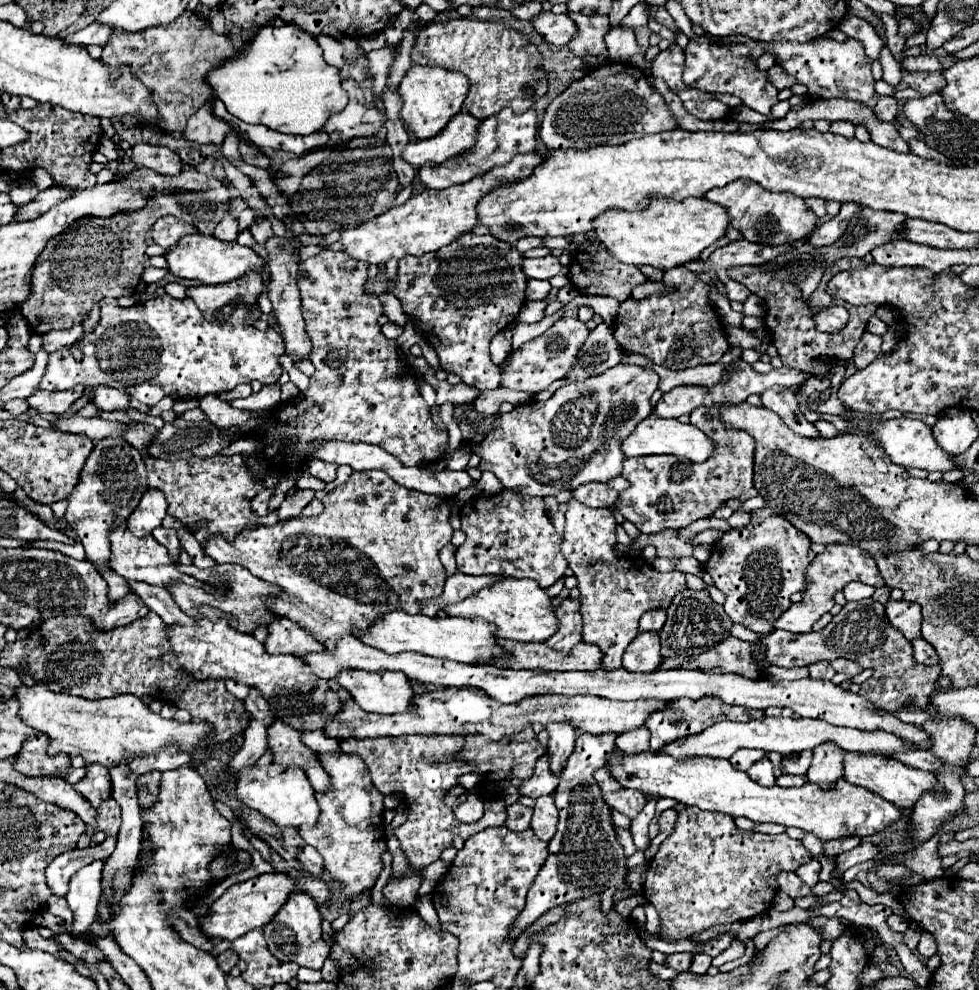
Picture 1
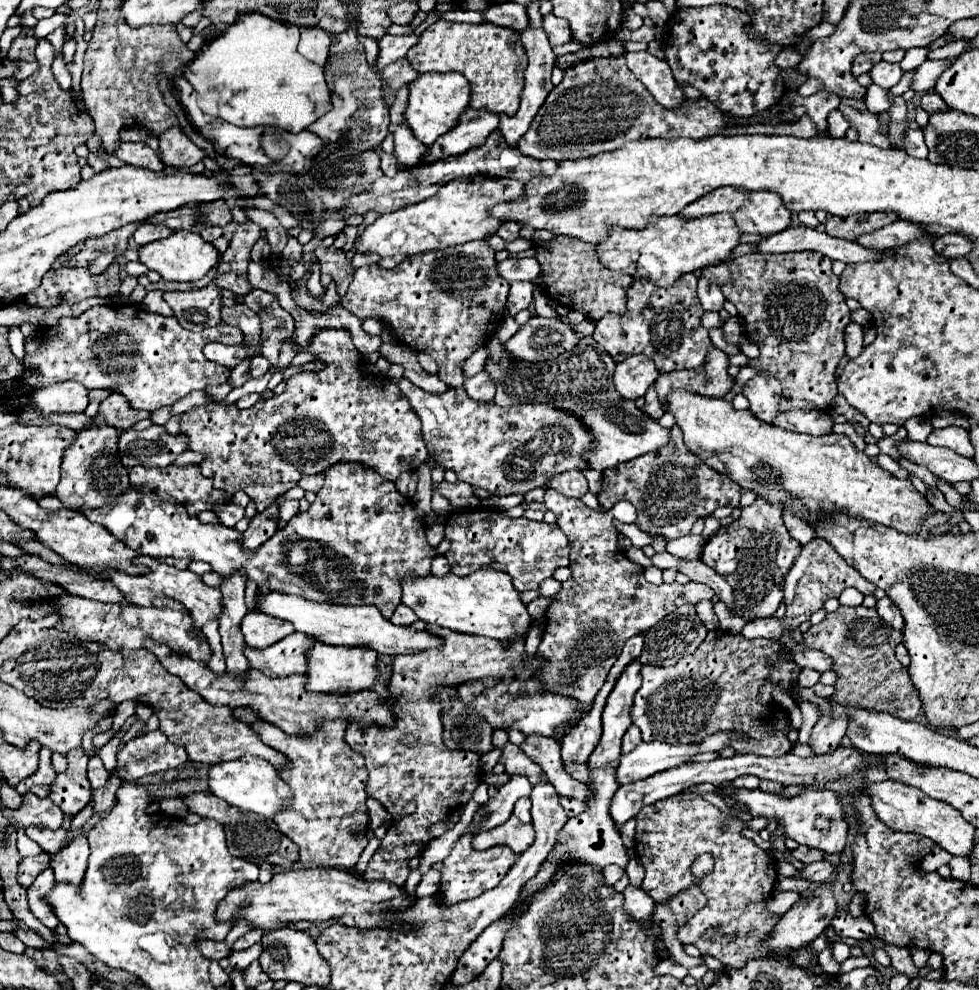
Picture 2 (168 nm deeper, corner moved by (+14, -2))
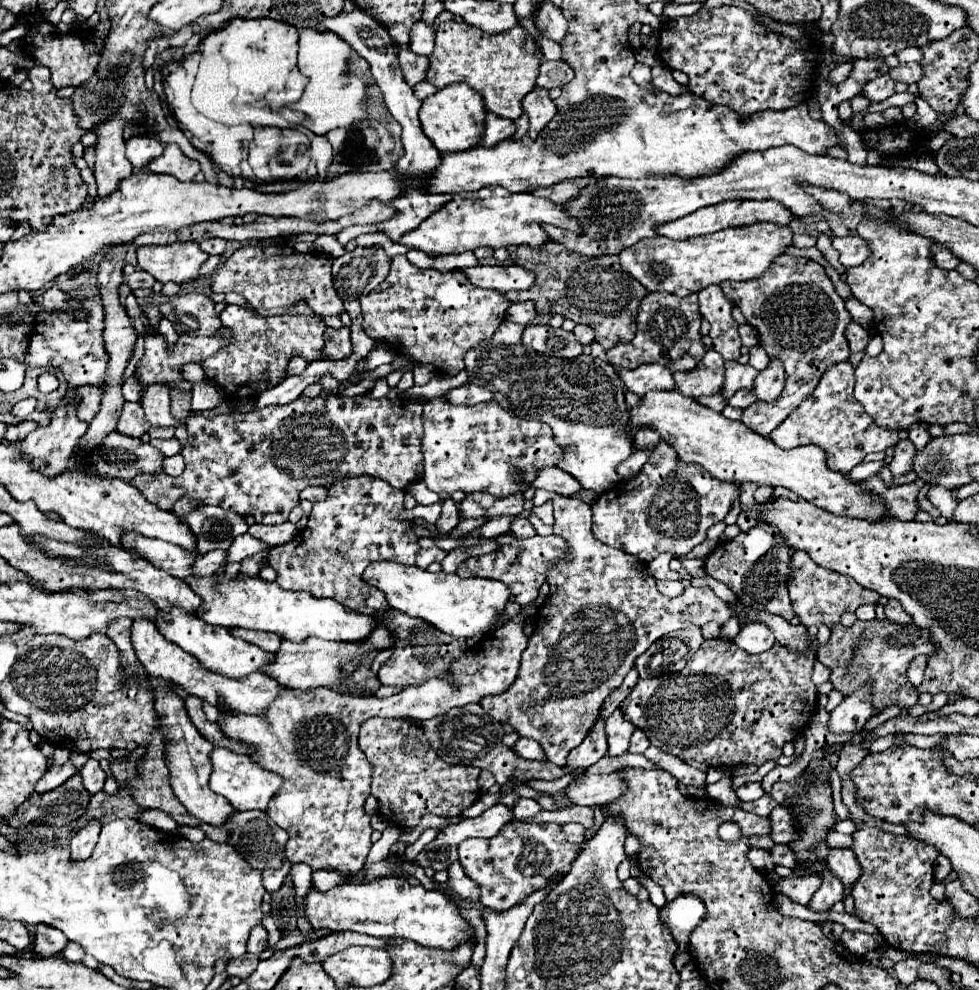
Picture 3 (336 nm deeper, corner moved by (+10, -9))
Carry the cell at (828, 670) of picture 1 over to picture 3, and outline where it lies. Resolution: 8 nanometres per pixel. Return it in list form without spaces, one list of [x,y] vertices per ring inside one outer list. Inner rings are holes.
[[[817,660],[815,666],[813,666],[813,682],[815,682],[815,686],[827,682],[829,676],[831,676],[831,670],[829,670],[827,666],[823,666],[823,664]]]

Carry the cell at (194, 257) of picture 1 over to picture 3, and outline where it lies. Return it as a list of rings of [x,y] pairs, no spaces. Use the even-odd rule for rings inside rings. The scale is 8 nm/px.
[[[195,242],[137,248],[137,264],[159,282],[189,282],[199,276],[207,254]]]

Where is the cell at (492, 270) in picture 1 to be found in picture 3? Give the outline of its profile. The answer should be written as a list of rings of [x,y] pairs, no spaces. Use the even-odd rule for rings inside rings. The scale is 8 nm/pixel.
[[[395,256],[389,276],[367,296],[361,298],[363,306],[363,330],[375,340],[385,340],[397,352],[411,356],[419,364],[433,364],[435,370],[445,376],[459,374],[465,364],[463,356],[469,348],[477,346],[481,340],[487,340],[499,324],[505,320],[505,310],[511,302],[497,290],[475,288],[461,272],[441,274],[437,270],[421,270],[413,266],[405,256]]]

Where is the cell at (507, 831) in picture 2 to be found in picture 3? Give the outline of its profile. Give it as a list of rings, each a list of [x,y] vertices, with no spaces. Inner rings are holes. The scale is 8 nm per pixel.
[[[507,822],[501,832],[489,840],[471,838],[459,844],[459,862],[469,878],[481,886],[479,902],[493,910],[509,910],[523,902],[533,890],[543,890],[553,878],[569,874],[581,846],[569,844],[559,824],[523,824]]]

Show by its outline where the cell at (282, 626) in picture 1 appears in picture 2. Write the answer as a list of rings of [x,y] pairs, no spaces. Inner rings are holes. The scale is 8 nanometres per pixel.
[[[251,611],[241,621],[241,631],[245,637],[245,643],[253,649],[265,649],[283,637],[295,633],[291,623],[281,623],[273,619],[271,615],[261,615],[261,611]]]

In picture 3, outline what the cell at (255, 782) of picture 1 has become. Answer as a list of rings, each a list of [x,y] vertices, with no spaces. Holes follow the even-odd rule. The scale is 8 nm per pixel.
[[[215,748],[211,754],[211,764],[213,764],[213,772],[209,780],[211,790],[215,794],[225,796],[237,810],[265,810],[269,800],[283,784],[283,778],[279,774],[261,768],[247,754],[235,754],[227,748]]]

